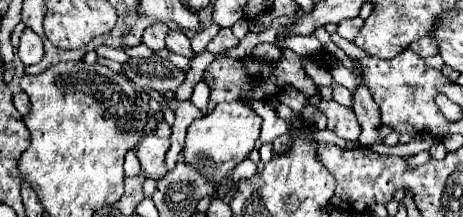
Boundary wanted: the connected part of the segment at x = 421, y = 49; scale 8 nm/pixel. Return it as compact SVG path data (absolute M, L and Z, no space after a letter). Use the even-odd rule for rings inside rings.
M428 36L420 38L418 42L412 42L408 48L410 48L412 52L416 52L418 56L422 56L422 58L428 58L428 56L432 56L432 54L438 54L436 42L434 42L432 38L428 38Z

